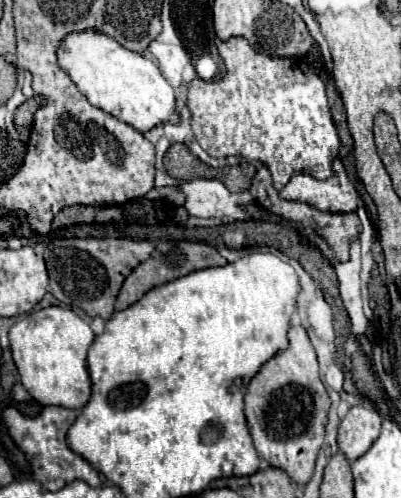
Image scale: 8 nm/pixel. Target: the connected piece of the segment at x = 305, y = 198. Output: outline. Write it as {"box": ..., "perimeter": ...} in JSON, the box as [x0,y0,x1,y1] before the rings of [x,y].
{"box":[279,158,359,214],"perimeter":[[[339,158],[333,164],[333,176],[329,180],[315,180],[309,174],[295,174],[279,196],[285,200],[305,202],[321,212],[347,214],[355,212],[359,206],[359,194],[349,182]]]}

